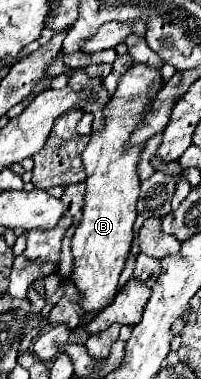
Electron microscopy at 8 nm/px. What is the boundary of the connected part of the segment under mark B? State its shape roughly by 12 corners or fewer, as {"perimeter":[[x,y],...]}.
{"perimeter":[[131,65],[81,155],[71,281],[83,317],[117,295],[143,149],[125,149],[159,69]]}

